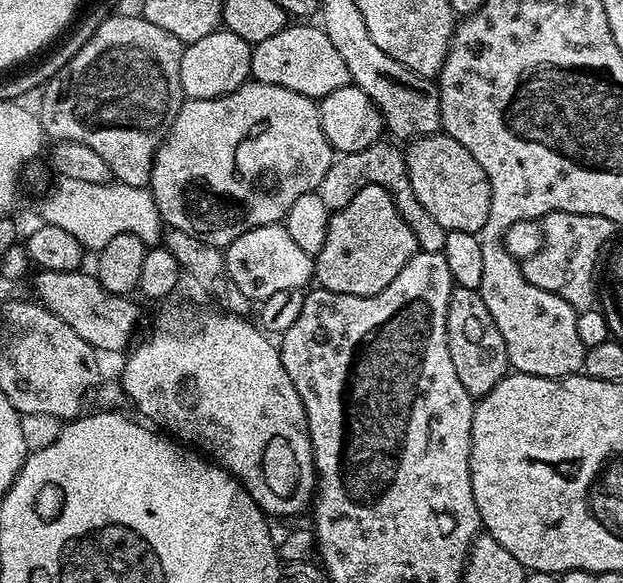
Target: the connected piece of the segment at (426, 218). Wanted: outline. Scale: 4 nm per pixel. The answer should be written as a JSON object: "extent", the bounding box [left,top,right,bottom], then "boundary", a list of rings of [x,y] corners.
{"extent":[317,140,447,254],"boundary":[[[380,140],[369,144],[369,148],[361,148],[361,152],[349,152],[348,154],[339,154],[332,162],[329,172],[325,172],[325,180],[321,180],[317,193],[321,196],[325,208],[333,212],[345,208],[357,192],[366,186],[380,186],[393,196],[397,204],[397,212],[409,224],[413,236],[417,240],[419,250],[425,254],[441,254],[445,248],[445,236],[447,230],[429,216],[429,211],[421,205],[421,200],[413,194],[413,184],[409,184],[409,172],[407,171],[407,160],[402,149],[390,146],[387,140]]]}

